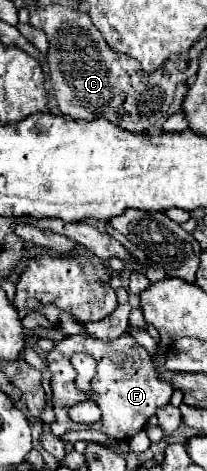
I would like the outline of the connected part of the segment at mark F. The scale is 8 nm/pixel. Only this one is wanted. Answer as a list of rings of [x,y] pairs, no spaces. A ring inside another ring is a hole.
[[[128,333],[114,341],[100,341],[90,335],[72,335],[64,341],[58,341],[56,347],[48,353],[48,369],[52,371],[52,389],[54,389],[54,413],[56,421],[50,425],[56,437],[62,437],[68,429],[98,429],[104,431],[112,439],[130,439],[138,431],[148,425],[148,419],[156,415],[156,411],[170,403],[172,387],[166,381],[158,379],[156,367],[146,353],[144,347],[136,343],[136,339]],[[74,353],[88,353],[96,359],[96,375],[88,391],[80,391],[76,387],[76,371],[70,363],[70,355]],[[84,399],[92,399],[98,403],[102,411],[102,419],[94,425],[76,425],[68,419],[68,409],[74,403]]]

